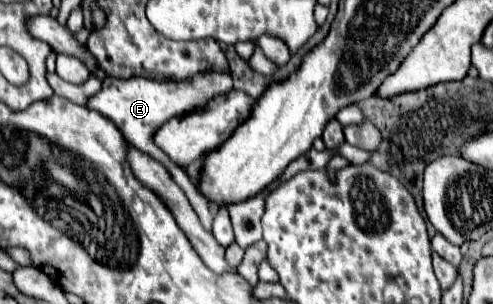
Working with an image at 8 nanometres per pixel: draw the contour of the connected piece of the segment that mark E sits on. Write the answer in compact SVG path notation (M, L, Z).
M204 70L204 72L198 72L182 82L168 82L168 80L152 80L152 78L114 78L114 76L106 76L104 82L102 82L102 90L98 94L94 94L94 98L90 98L88 102L88 108L90 110L98 110L102 116L106 116L108 120L112 120L118 130L124 134L124 138L134 144L138 150L150 154L152 158L156 160L162 160L162 164L170 170L172 178L178 182L178 186L186 192L194 212L198 214L202 226L210 232L212 230L212 212L210 212L210 206L206 202L206 198L202 198L196 190L196 186L192 184L192 180L188 178L188 174L172 164L152 142L152 136L154 132L164 124L168 122L172 116L182 116L182 114L188 114L192 110L198 110L202 108L208 100L212 100L214 96L218 94L226 94L232 90L232 74L230 70Z

